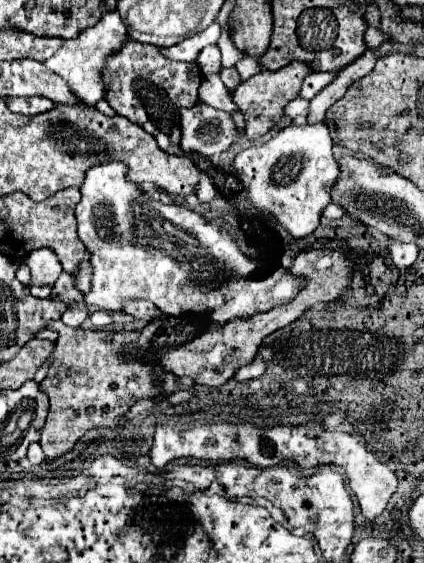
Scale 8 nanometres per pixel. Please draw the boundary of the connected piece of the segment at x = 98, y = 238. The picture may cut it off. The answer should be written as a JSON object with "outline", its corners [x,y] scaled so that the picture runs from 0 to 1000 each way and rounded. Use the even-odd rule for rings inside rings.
{"outline":[[[288,288],[222,295],[203,306],[203,320],[189,334],[193,355],[179,362],[184,419],[217,448],[217,519],[198,526],[203,540],[245,551],[283,551],[288,533],[297,529],[344,529],[387,558],[425,561],[434,554],[495,554],[500,572],[528,575],[557,561],[594,561],[656,540],[675,540],[717,508],[712,494],[689,490],[665,472],[613,497],[590,497],[590,487],[599,487],[613,469],[575,455],[538,412],[491,398],[481,384],[434,366],[363,359],[349,345],[330,341],[325,327],[297,320],[297,306],[302,298]]]}

